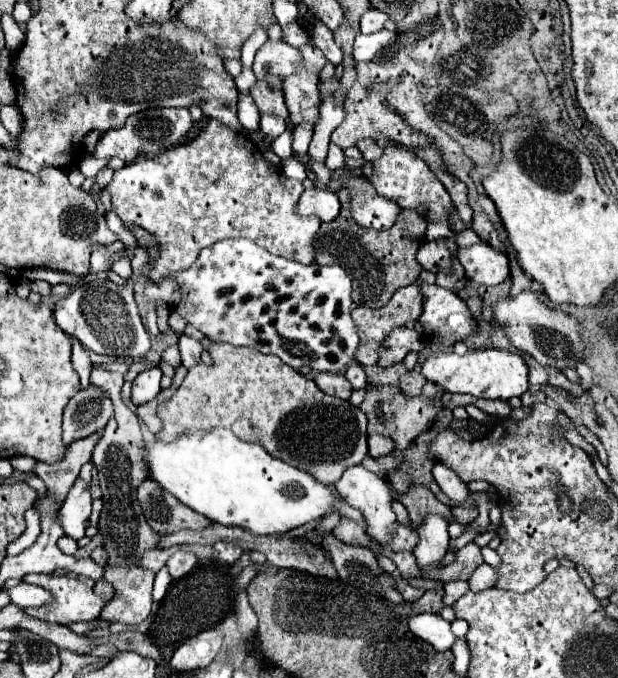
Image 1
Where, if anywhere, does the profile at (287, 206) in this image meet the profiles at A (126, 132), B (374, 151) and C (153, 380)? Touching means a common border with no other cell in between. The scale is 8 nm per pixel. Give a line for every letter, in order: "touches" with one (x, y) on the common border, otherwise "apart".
A: touches (154, 155)
B: apart
C: apart

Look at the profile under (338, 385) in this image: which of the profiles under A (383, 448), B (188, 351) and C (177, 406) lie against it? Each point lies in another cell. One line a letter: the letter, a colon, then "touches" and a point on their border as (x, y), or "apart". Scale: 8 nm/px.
A: apart
B: apart
C: touches (328, 393)

